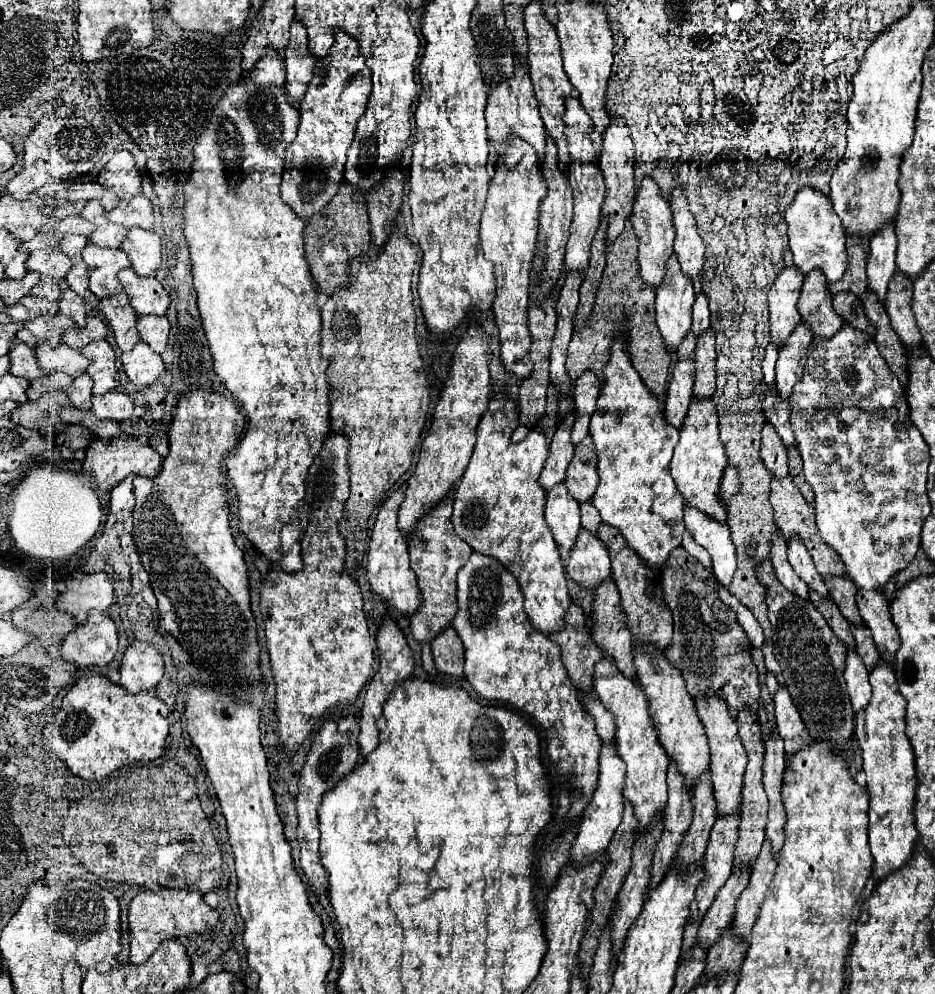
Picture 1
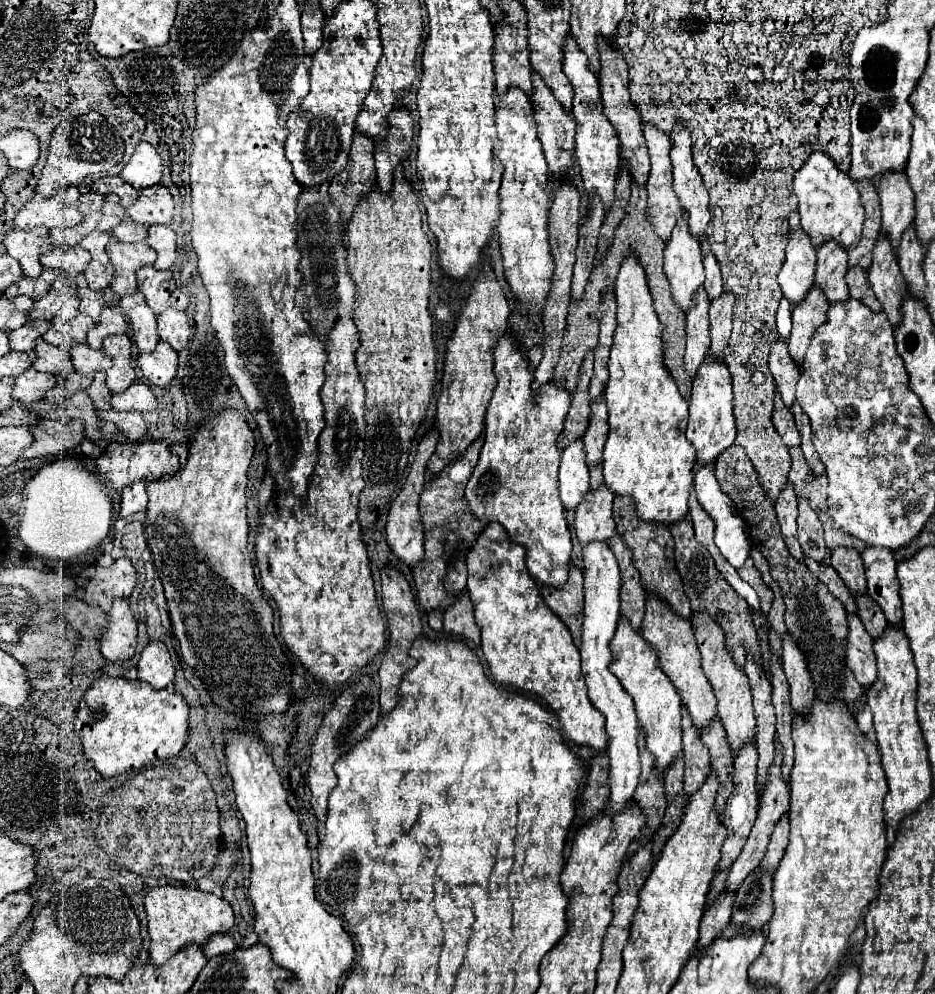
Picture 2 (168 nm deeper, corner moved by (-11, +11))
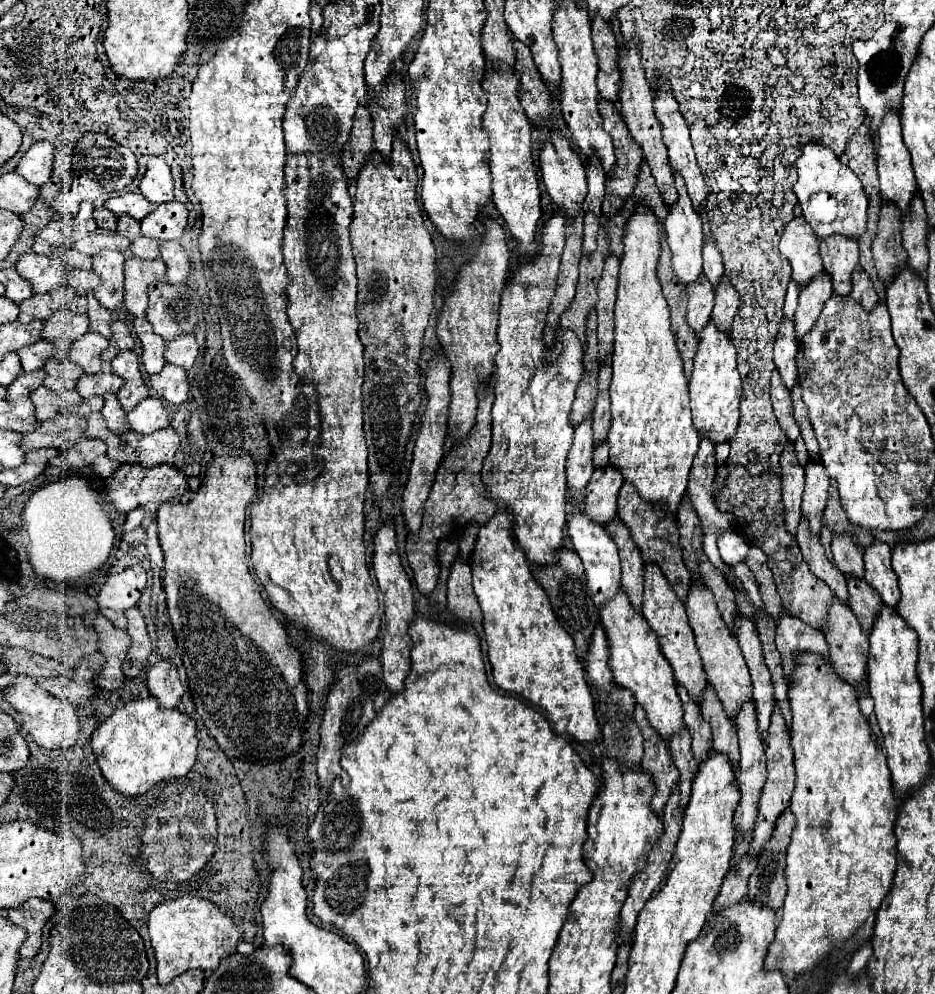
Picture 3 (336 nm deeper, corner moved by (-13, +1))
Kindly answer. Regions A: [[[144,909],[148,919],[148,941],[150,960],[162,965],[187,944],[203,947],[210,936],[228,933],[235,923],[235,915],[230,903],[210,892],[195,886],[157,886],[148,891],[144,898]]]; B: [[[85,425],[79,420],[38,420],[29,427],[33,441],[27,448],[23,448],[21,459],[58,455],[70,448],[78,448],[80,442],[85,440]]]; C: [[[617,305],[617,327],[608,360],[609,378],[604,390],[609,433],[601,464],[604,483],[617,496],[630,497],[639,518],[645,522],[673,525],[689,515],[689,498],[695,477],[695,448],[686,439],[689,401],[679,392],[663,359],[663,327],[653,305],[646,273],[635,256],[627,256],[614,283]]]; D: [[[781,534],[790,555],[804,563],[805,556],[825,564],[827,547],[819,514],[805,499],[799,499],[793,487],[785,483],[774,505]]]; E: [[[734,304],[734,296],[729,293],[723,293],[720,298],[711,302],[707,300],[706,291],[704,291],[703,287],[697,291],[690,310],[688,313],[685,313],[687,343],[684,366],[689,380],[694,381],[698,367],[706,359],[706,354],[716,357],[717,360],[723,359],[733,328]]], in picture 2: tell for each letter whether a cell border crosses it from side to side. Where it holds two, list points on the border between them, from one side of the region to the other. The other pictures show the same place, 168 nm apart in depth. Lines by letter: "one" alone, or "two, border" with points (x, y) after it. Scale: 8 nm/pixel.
A: one
B: one
C: one
D: two, border (798, 498), (796, 505), (796, 534), (798, 543), (805, 555)
E: two, border (711, 302), (708, 308), (709, 353)

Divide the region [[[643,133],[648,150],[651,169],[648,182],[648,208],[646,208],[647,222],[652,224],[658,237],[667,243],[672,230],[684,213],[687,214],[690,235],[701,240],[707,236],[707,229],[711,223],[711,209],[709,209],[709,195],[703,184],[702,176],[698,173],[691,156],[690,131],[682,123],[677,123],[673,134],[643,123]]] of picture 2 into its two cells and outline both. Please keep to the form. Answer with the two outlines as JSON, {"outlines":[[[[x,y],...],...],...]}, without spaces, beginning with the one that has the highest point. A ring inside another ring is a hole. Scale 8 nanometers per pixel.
{"outlines":[[[[677,123],[674,127],[674,133],[670,134],[672,150],[670,158],[673,165],[673,189],[682,209],[687,214],[690,235],[694,239],[701,240],[702,236],[707,236],[707,229],[711,223],[711,209],[709,209],[709,195],[703,184],[702,176],[698,173],[698,167],[695,166],[691,156],[690,131],[682,123]]],[[[643,123],[643,133],[648,150],[649,160],[651,162],[651,169],[649,172],[648,182],[645,185],[648,189],[648,208],[646,208],[647,222],[652,224],[658,237],[667,243],[670,240],[672,230],[678,220],[682,218],[685,211],[682,209],[680,202],[674,193],[673,189],[673,165],[670,158],[672,150],[672,142],[670,134],[650,126],[650,124]]]]}

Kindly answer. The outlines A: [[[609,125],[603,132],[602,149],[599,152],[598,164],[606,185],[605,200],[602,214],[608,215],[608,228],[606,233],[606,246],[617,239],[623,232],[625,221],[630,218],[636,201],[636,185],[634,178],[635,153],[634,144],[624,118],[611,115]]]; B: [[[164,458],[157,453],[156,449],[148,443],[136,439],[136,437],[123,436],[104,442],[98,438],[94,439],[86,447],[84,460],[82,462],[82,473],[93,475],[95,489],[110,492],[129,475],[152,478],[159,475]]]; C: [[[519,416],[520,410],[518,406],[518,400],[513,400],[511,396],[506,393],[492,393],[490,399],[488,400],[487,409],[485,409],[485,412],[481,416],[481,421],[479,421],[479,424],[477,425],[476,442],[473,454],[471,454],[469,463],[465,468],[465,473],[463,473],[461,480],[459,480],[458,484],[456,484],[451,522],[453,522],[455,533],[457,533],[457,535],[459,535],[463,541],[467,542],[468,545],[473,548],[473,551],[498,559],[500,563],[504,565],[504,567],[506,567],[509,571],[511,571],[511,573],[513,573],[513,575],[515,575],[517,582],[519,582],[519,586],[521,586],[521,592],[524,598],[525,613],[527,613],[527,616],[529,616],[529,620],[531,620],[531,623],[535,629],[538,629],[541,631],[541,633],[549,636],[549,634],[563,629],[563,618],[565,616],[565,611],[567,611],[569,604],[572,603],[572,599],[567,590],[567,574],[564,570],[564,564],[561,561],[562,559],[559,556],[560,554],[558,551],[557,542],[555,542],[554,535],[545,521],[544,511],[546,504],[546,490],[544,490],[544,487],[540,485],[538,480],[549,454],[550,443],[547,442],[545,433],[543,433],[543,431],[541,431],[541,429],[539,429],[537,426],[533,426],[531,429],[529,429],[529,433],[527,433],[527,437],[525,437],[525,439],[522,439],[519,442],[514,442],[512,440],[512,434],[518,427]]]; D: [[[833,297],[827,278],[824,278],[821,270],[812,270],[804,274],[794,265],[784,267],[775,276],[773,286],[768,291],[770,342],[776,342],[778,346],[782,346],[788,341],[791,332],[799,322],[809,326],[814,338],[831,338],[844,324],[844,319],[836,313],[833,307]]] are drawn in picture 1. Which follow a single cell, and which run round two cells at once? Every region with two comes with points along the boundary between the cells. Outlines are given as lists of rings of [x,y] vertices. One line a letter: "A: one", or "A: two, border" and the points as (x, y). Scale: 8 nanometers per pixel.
A: one
B: one
C: one
D: two, border (804, 274), (796, 305), (802, 321)

